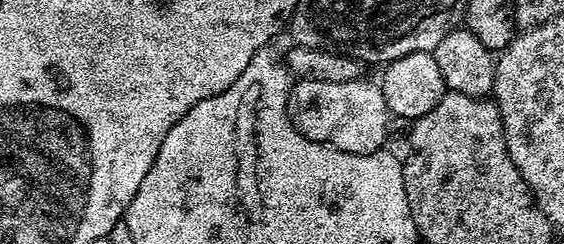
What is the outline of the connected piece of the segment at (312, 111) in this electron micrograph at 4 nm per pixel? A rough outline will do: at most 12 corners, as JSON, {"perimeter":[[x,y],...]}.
{"perimeter":[[298,80],[286,113],[308,140],[383,149],[377,81]]}

